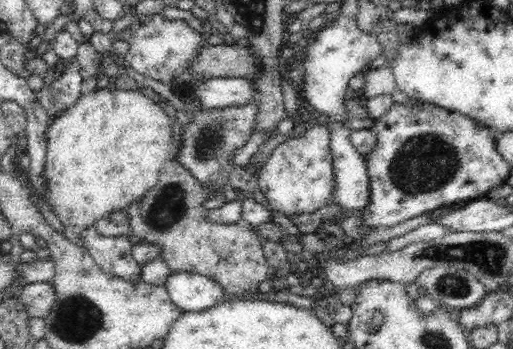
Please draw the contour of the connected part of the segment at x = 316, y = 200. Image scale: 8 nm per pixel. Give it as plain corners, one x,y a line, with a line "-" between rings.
319,116
306,123
304,135
300,138
287,138
280,144
257,174
258,187
273,209
284,214
310,214
331,202
336,192
336,171
332,168
332,153
330,153
331,130
326,120

